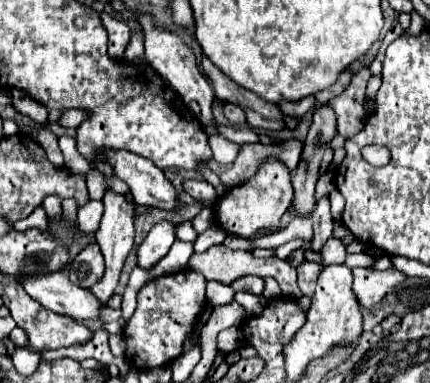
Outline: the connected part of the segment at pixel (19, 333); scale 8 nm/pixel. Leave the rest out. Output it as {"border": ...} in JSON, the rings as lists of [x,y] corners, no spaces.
{"border":[[[15,327],[11,331],[9,338],[16,346],[27,349],[28,351],[32,351],[28,346],[28,338],[26,333],[20,327]]]}

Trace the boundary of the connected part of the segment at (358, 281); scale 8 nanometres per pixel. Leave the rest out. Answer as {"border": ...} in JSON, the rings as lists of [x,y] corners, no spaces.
{"border":[[[394,267],[386,271],[354,269],[352,273],[354,273],[354,295],[364,307],[376,305],[386,295],[388,289],[392,289],[394,285],[406,279],[406,275]]]}

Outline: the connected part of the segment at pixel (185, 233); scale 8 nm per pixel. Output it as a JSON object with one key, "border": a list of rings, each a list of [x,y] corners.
{"border":[[[190,223],[178,225],[176,231],[174,231],[174,235],[176,235],[176,239],[180,239],[180,241],[194,241],[194,239],[196,239],[196,231],[192,229]]]}

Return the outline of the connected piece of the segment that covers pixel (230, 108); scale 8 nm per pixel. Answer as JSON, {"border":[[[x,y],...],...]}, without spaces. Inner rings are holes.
{"border":[[[226,103],[226,105],[224,105],[224,115],[226,115],[226,119],[228,119],[232,125],[242,125],[242,123],[246,121],[244,111],[242,111],[238,105],[234,105],[234,103]]]}

